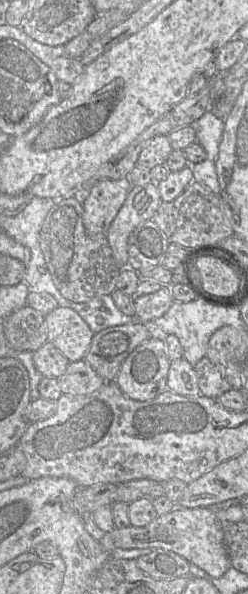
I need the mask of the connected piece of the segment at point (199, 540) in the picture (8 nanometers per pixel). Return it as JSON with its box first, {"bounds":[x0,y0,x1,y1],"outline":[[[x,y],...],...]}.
{"bounds":[100,506,232,578],"outline":[[[175,506],[146,526],[115,528],[105,532],[100,544],[110,553],[115,549],[153,548],[172,551],[185,558],[211,577],[219,578],[232,566],[224,544],[224,534],[216,517],[216,511],[208,507],[185,508]]]}

